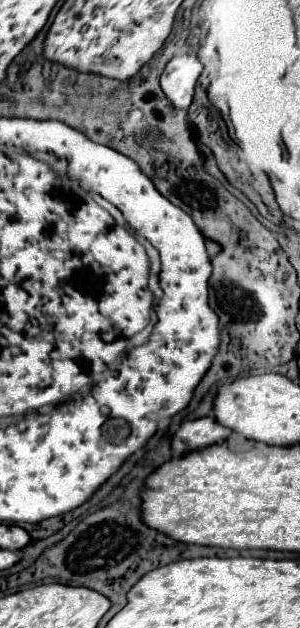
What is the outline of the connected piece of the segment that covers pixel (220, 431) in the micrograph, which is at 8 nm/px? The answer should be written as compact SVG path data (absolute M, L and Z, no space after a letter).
M202 417L194 421L186 421L178 427L178 431L172 437L172 449L178 453L176 457L182 457L190 451L200 451L204 447L216 445L226 441L232 435L232 431L224 425L220 425L214 417Z

